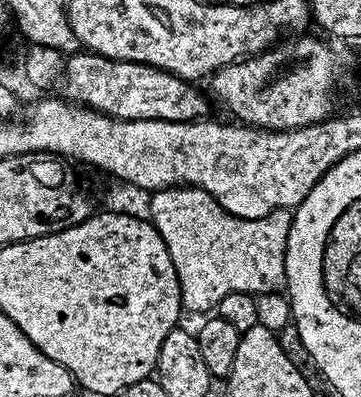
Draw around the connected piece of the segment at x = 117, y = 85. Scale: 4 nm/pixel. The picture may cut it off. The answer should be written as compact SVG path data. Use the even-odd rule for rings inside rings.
M77 52L65 61L62 71L64 82L63 97L87 109L97 110L100 114L109 114L122 120L170 120L171 122L195 122L203 119L208 110L210 98L199 90L199 85L171 74L169 70L154 68L141 62L119 62L117 58L107 58L91 52Z

